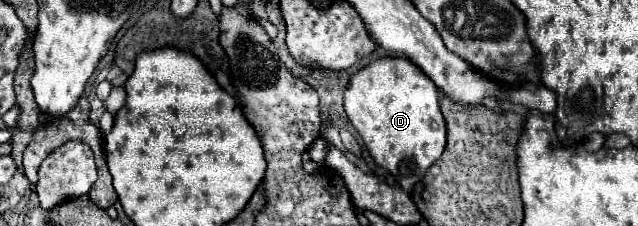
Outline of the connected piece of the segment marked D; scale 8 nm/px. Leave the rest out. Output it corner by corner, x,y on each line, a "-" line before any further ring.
390,56
372,60
368,66
358,70
350,78
350,84
344,92
344,108
346,108
348,120
360,134
368,154
380,168
388,170
402,184
406,192
410,192
412,186
422,180
422,176
432,166
432,162
436,162
440,154
444,152
446,124
440,112
438,100
440,100
440,94
436,84
414,62
410,62
408,58
390,58

